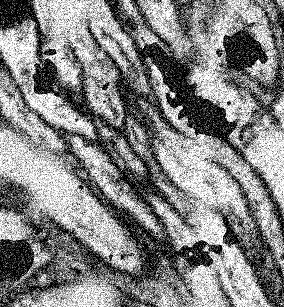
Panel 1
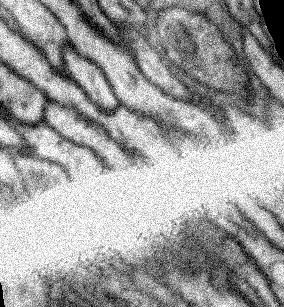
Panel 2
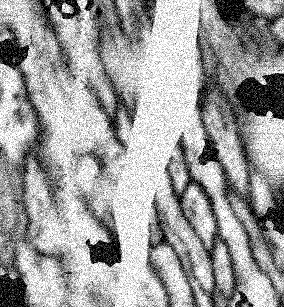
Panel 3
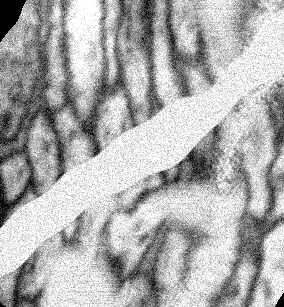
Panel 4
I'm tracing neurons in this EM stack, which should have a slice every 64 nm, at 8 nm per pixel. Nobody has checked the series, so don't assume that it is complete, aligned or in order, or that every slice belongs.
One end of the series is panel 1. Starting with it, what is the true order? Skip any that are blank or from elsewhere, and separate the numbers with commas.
1, 3, 2, 4

